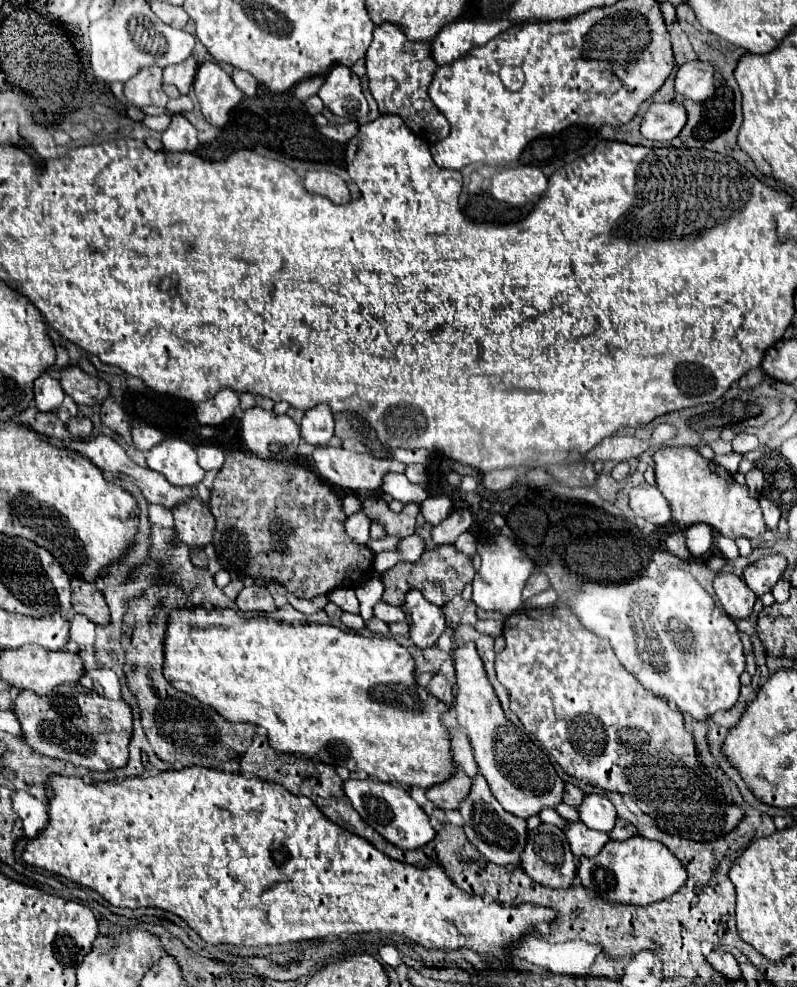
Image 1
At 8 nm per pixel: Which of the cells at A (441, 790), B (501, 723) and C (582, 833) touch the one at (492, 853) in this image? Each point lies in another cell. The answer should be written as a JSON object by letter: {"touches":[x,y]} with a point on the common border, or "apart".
{"A":{"touches":[467,793]},"B":{"touches":[497,799]},"C":"apart"}

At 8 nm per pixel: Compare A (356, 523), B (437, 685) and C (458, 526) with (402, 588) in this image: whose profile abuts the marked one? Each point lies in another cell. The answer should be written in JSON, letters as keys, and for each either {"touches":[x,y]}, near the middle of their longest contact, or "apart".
{"A":"apart","B":"apart","C":{"touches":[446,544]}}

